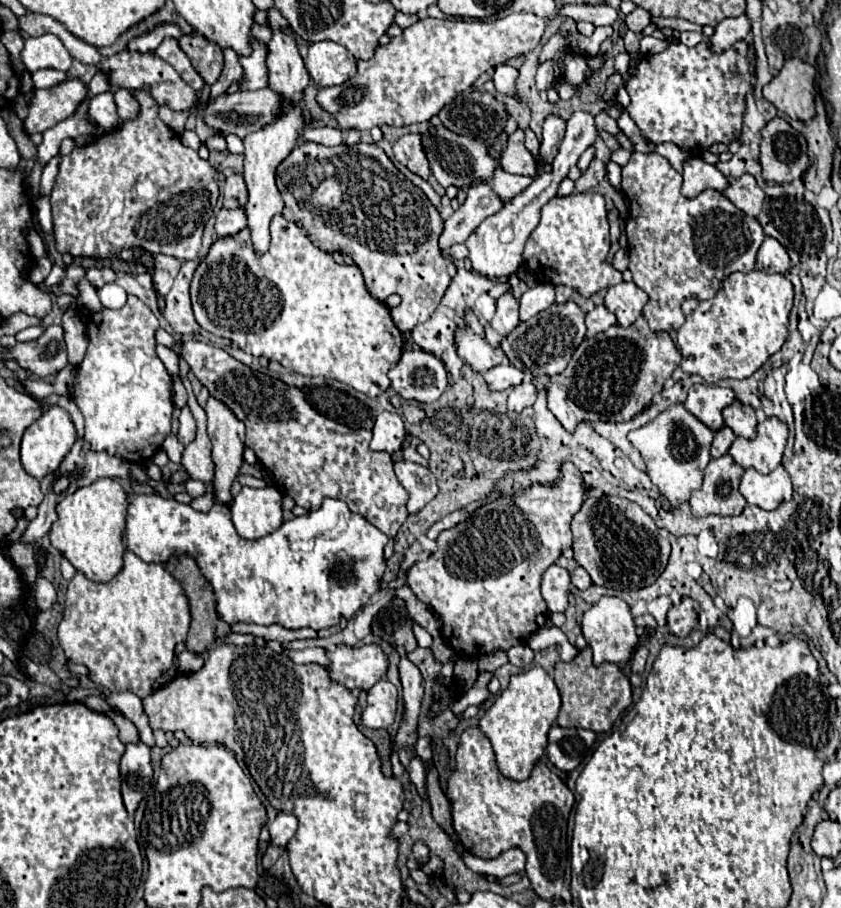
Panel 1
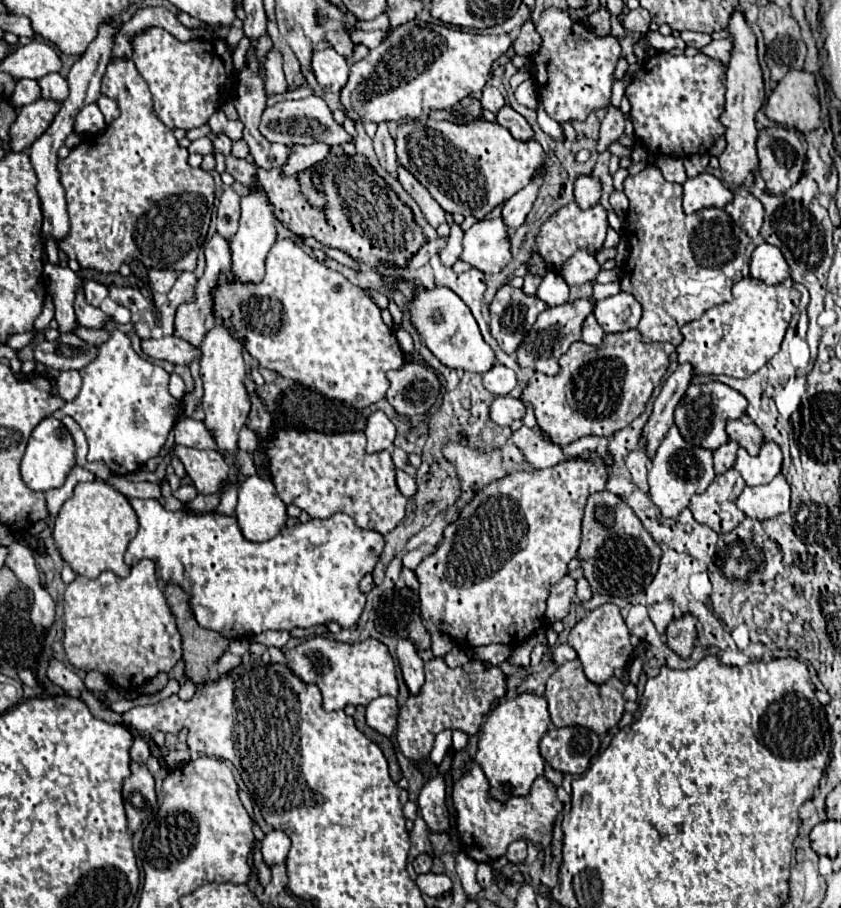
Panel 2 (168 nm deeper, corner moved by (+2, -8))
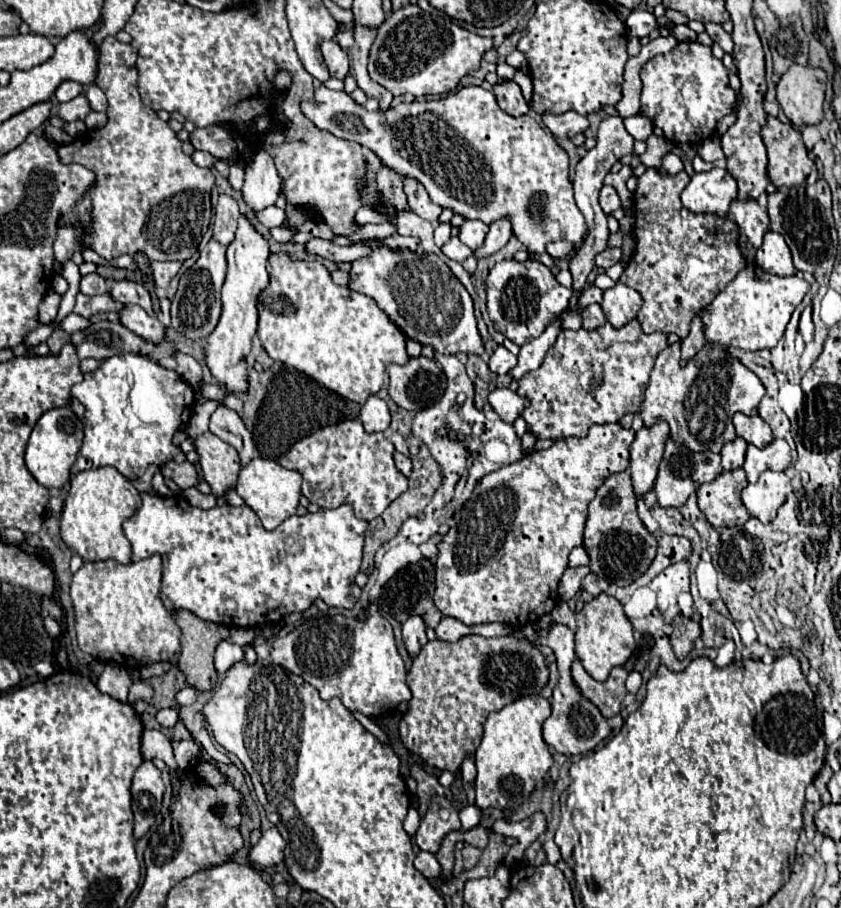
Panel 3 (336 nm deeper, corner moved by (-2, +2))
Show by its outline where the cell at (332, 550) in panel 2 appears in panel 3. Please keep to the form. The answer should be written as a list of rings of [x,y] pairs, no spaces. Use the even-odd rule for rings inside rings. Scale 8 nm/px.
[[[141,493],[141,499],[141,509],[123,523],[123,531],[131,543],[133,561],[155,553],[161,555],[163,583],[159,595],[167,611],[173,615],[187,609],[203,621],[213,621],[225,627],[257,627],[265,621],[277,621],[287,613],[305,611],[319,597],[327,605],[351,609],[361,595],[361,589],[353,583],[353,577],[361,565],[367,521],[357,519],[351,505],[319,509],[317,513],[307,513],[303,517],[293,515],[287,517],[277,529],[267,531],[249,507],[223,505],[199,509],[189,505],[189,501],[181,495],[161,497],[157,493]]]

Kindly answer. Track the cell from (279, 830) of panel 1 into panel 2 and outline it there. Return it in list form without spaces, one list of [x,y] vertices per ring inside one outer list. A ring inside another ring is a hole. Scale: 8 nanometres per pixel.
[[[273,829],[271,833],[267,833],[265,839],[263,839],[263,847],[261,847],[265,863],[269,867],[273,867],[277,863],[285,863],[289,847],[291,847],[291,839],[287,837],[285,831],[275,831]]]

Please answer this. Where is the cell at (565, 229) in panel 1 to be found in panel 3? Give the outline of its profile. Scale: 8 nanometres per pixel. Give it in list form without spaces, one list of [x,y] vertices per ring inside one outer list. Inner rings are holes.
[[[605,185],[605,187],[601,189],[599,203],[601,203],[601,209],[603,209],[607,215],[611,215],[615,209],[619,209],[619,207],[621,207],[621,201],[619,201],[619,195],[617,195],[615,187],[607,187],[607,185]]]

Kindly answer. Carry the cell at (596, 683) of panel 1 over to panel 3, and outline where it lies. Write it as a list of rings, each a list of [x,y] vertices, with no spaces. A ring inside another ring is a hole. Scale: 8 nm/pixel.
[[[575,661],[573,663],[573,679],[577,681],[581,693],[585,697],[589,697],[597,707],[599,711],[603,713],[603,717],[613,717],[613,715],[619,715],[621,711],[621,703],[627,695],[627,689],[625,689],[625,679],[627,679],[627,671],[623,667],[615,667],[609,675],[607,681],[599,683],[595,681],[581,665],[581,661]]]

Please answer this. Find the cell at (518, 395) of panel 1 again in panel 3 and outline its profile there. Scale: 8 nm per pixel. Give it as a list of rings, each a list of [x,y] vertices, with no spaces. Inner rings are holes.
[[[511,389],[491,391],[489,393],[489,403],[505,423],[513,423],[521,415],[521,411],[529,405],[529,401],[525,401],[525,397],[519,397]]]

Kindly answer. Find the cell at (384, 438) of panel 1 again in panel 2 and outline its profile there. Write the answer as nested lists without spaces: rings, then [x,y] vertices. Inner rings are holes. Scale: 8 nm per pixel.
[[[375,411],[367,419],[365,427],[367,435],[367,451],[379,453],[379,451],[391,451],[395,441],[395,425],[387,419],[383,411]]]

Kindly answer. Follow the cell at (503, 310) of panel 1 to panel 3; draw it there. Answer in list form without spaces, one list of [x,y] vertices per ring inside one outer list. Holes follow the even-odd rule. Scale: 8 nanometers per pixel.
[[[515,259],[499,261],[489,271],[485,287],[487,287],[487,313],[495,329],[519,347],[545,331],[549,321],[553,321],[553,317],[565,309],[571,293],[571,289],[561,287],[551,269],[537,259],[527,259],[525,263],[519,263]]]

